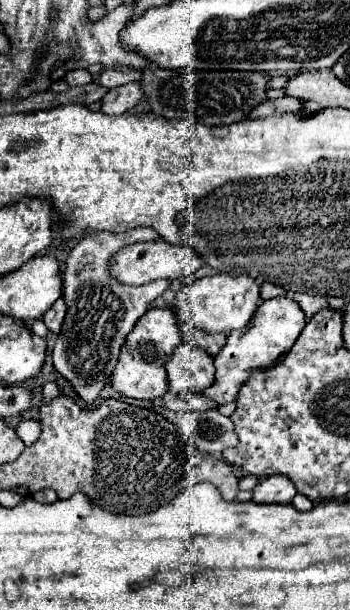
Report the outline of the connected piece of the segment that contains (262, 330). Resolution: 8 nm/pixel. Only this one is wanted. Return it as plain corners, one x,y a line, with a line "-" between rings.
285,296
265,300
257,308
257,312
253,314
251,322
245,328
233,330
227,336
225,348
215,356
215,382
203,394
217,400
219,404
235,402
235,396
237,396
239,388
243,386
243,382
249,378
249,374
255,368
273,366
275,358
281,358
285,352
289,352
291,346
295,344
295,340
299,338
299,334
303,332
305,324
307,324
305,314
295,300
285,298

